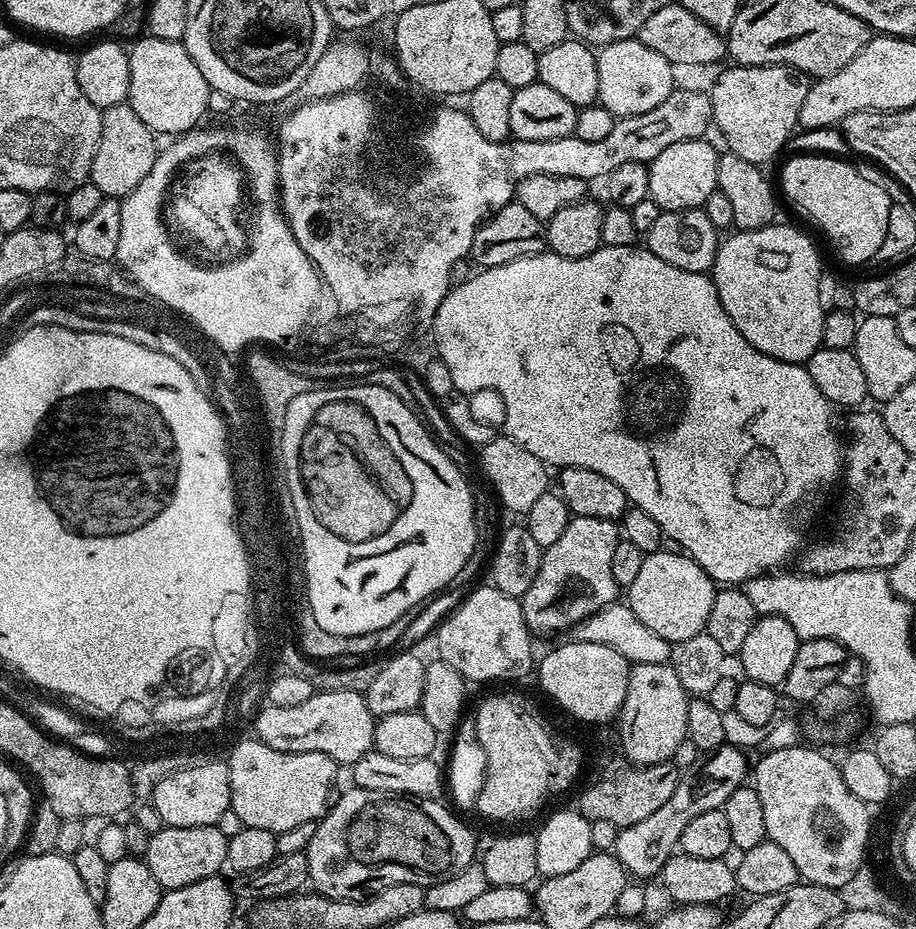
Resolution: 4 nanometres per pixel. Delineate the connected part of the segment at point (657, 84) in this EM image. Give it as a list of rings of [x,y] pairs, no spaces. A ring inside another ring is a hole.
[[[639,38],[619,40],[613,44],[603,45],[596,57],[598,62],[598,104],[610,110],[612,115],[637,116],[646,114],[646,110],[654,110],[654,106],[662,106],[666,98],[677,87],[678,81],[674,73],[674,65],[662,54],[650,50]]]

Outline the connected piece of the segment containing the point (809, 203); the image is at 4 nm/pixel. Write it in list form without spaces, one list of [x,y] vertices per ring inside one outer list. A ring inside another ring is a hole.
[[[792,154],[788,158],[780,172],[779,191],[784,191],[828,235],[846,263],[875,261],[890,222],[892,200],[886,190],[871,175],[863,176],[839,155]]]

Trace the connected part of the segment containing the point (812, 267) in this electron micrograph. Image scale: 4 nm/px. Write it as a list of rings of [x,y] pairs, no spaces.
[[[773,222],[754,230],[736,230],[728,234],[733,234],[733,236],[725,235],[721,239],[720,248],[716,251],[710,275],[718,290],[722,310],[726,310],[726,314],[730,314],[730,322],[734,322],[734,326],[738,326],[738,334],[742,334],[742,338],[746,338],[746,342],[750,342],[750,346],[754,346],[754,350],[758,350],[770,358],[778,358],[782,362],[807,365],[808,359],[822,346],[822,322],[824,321],[826,305],[822,299],[822,287],[820,288],[820,256],[816,253],[816,248],[806,233],[799,232],[798,229],[791,228],[788,224],[780,223]]]

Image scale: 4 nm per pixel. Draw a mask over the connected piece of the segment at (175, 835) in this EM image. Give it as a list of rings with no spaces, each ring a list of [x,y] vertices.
[[[163,826],[148,837],[143,854],[150,874],[158,881],[161,889],[190,886],[190,882],[202,882],[202,878],[217,875],[228,863],[228,837],[219,826]]]

